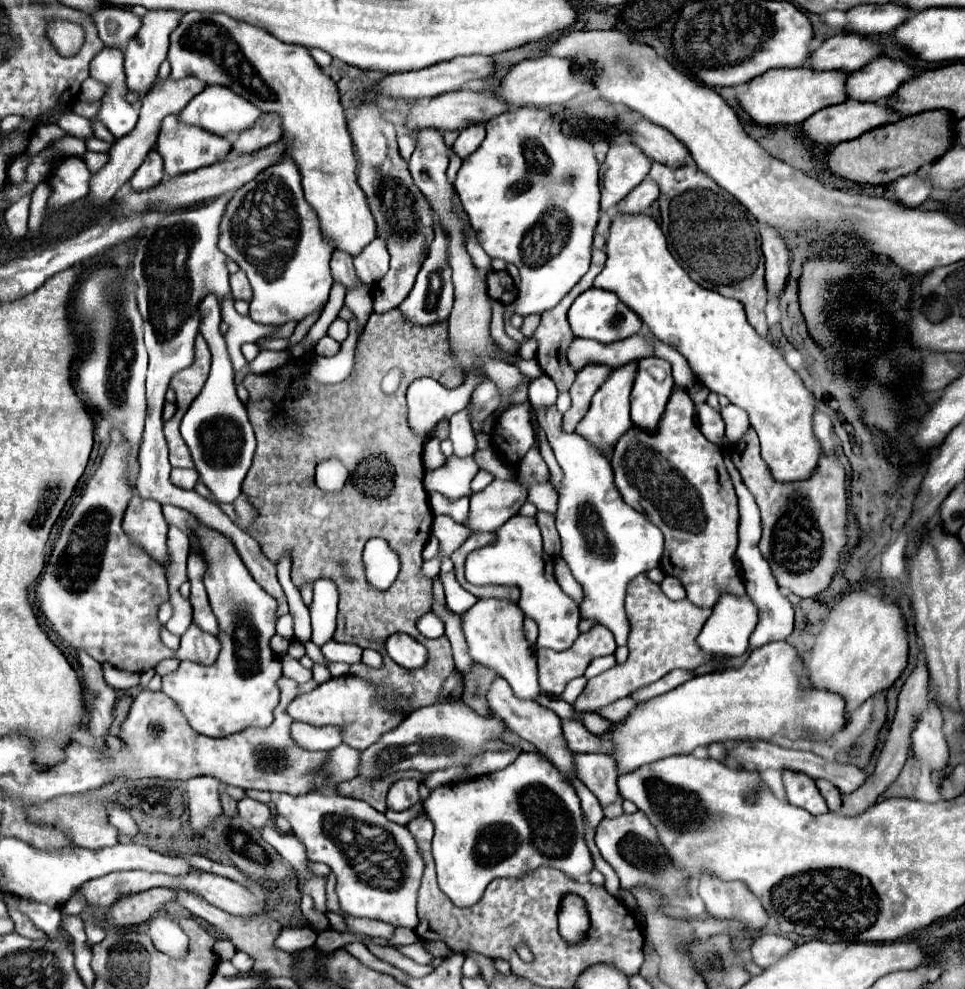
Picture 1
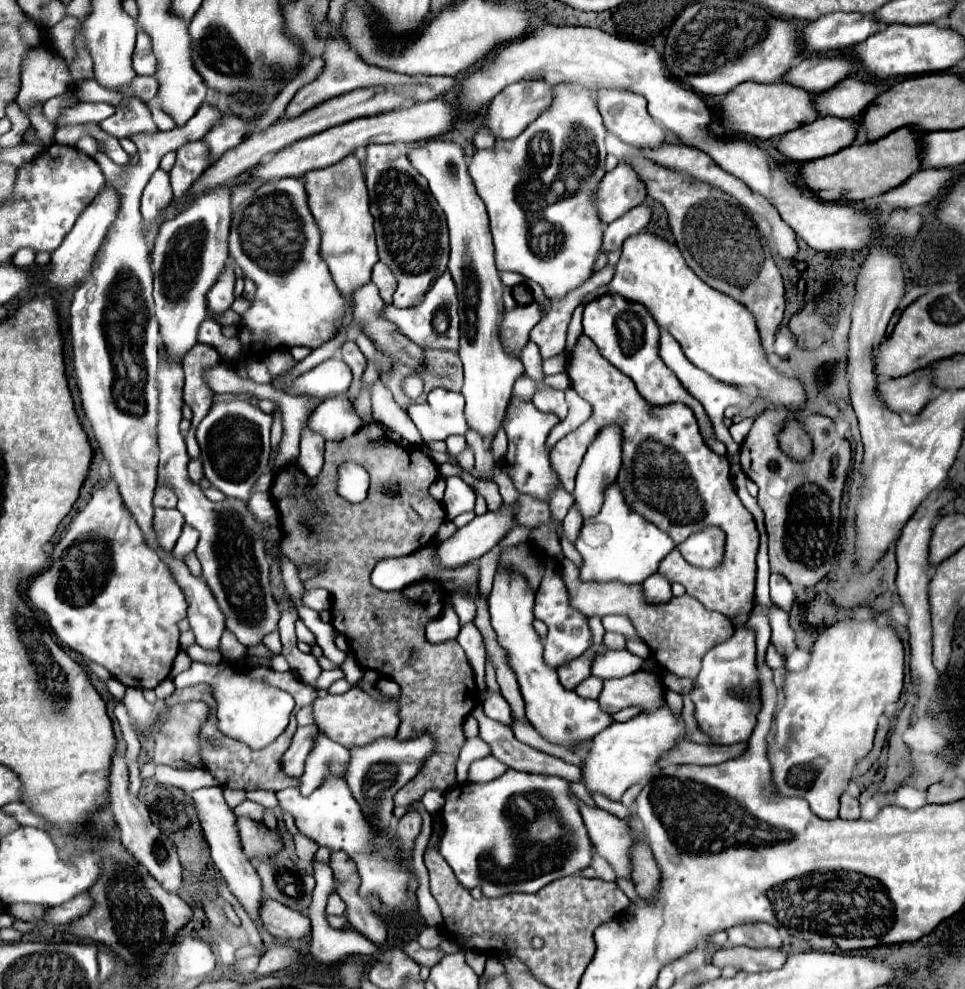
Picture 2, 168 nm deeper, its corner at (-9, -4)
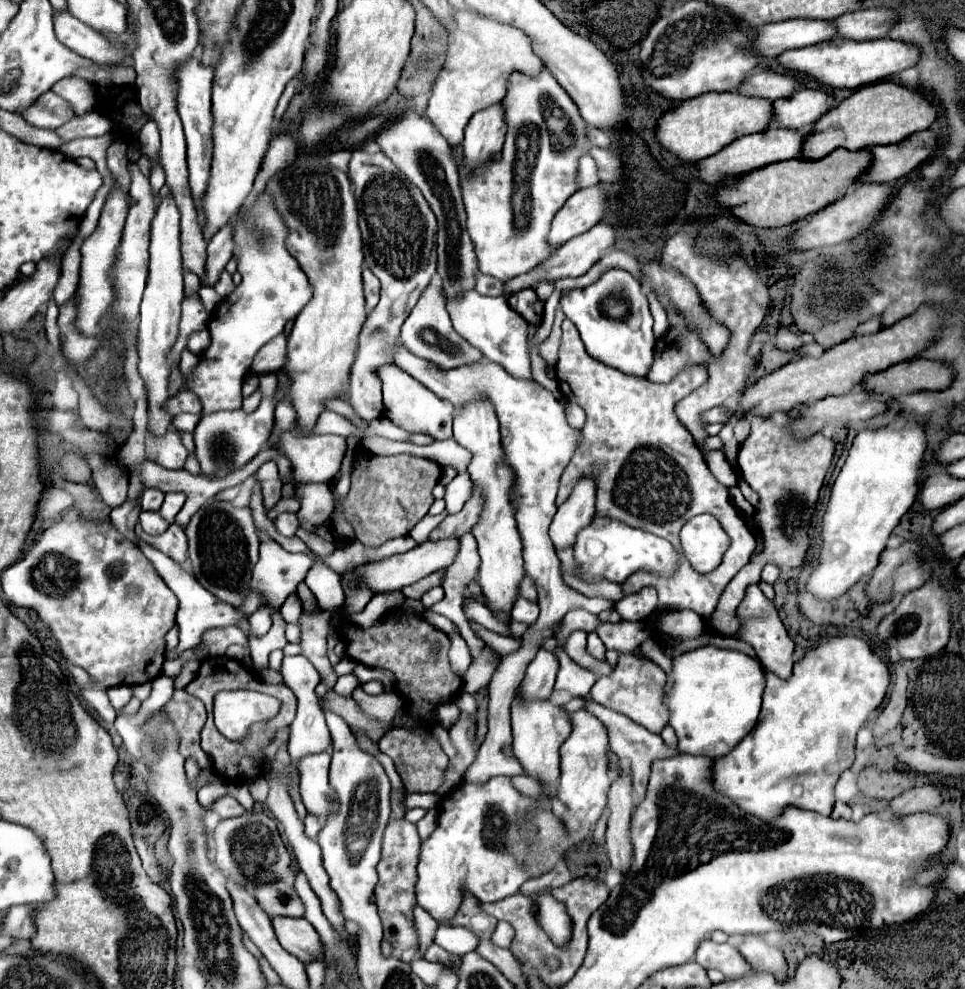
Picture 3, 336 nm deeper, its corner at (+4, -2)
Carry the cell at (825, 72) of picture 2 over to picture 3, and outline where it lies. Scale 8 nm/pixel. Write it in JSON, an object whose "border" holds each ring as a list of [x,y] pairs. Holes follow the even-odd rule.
{"border":[[[756,71],[750,77],[746,77],[738,85],[738,93],[746,97],[766,97],[770,101],[784,99],[792,95],[798,87],[798,81],[790,73],[774,73],[774,71]]]}

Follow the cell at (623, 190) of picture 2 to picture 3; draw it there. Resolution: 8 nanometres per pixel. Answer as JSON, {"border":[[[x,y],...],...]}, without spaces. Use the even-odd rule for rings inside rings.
{"border":[[[598,185],[576,191],[564,207],[554,215],[548,243],[558,247],[576,235],[590,231],[604,215],[604,193]]]}

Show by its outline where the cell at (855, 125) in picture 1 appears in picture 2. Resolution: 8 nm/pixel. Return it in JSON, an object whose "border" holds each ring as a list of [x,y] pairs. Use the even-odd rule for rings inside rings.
{"border":[[[819,117],[817,121],[789,131],[779,141],[779,151],[795,161],[811,161],[845,149],[859,139],[861,127],[855,119]]]}

